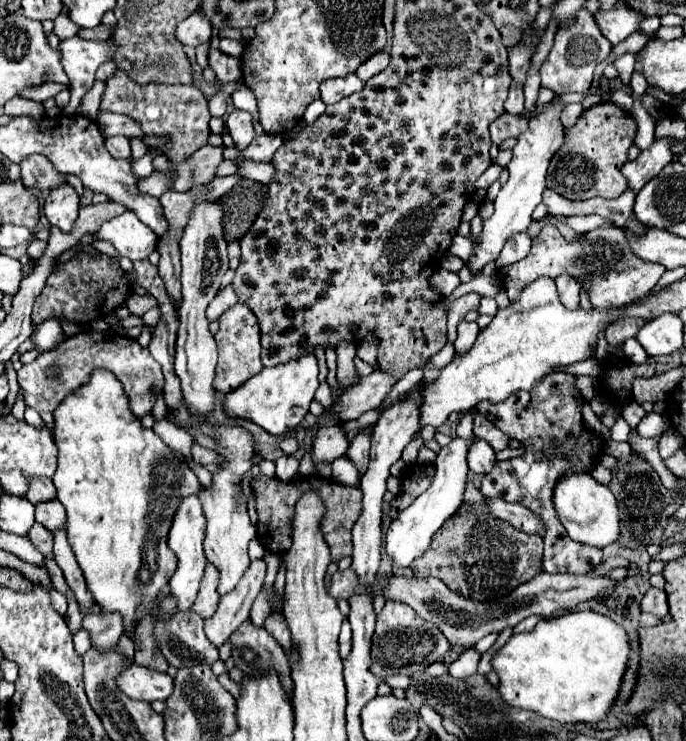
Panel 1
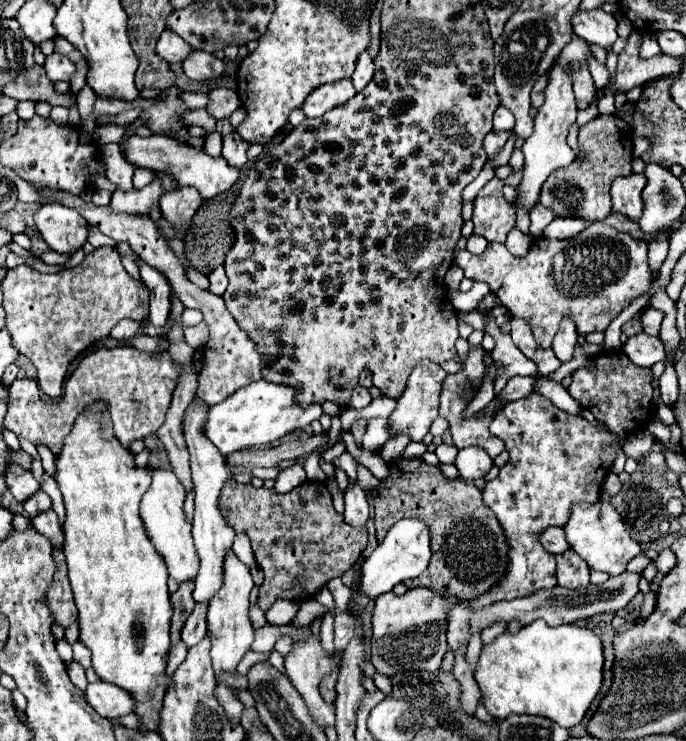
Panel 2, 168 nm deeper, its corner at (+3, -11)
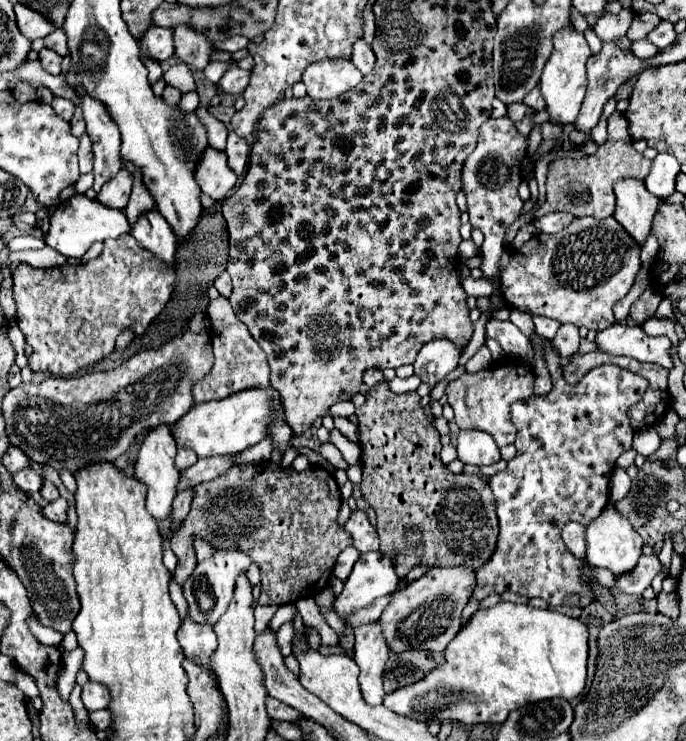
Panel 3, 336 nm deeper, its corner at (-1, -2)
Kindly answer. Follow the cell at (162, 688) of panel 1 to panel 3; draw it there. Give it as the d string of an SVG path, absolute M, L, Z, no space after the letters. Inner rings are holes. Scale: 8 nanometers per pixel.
M88 681L82 687L82 701L84 701L84 707L88 711L106 709L108 707L108 701L110 701L110 693L108 693L108 689L104 685L94 683L94 681Z

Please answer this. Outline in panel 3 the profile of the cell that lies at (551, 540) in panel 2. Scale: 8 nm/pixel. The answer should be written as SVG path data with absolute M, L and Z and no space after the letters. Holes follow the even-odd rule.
M568 523L562 529L562 539L566 543L566 547L580 559L584 559L584 551L586 551L586 543L584 543L584 525L580 523Z

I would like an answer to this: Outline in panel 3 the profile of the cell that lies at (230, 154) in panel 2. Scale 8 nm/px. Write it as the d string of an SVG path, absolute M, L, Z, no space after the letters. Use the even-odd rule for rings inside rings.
M234 131L228 133L228 145L226 145L224 153L228 155L228 165L232 167L232 171L242 177L248 169L248 143L246 143L246 139L240 139Z

